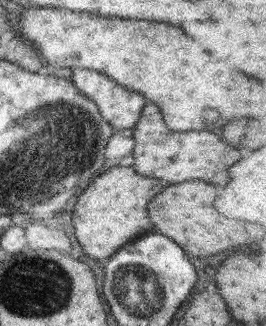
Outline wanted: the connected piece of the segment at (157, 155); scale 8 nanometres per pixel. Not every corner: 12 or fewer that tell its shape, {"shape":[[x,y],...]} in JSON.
{"shape":[[143,105],[133,172],[229,182],[239,154],[209,132],[171,132]]}

